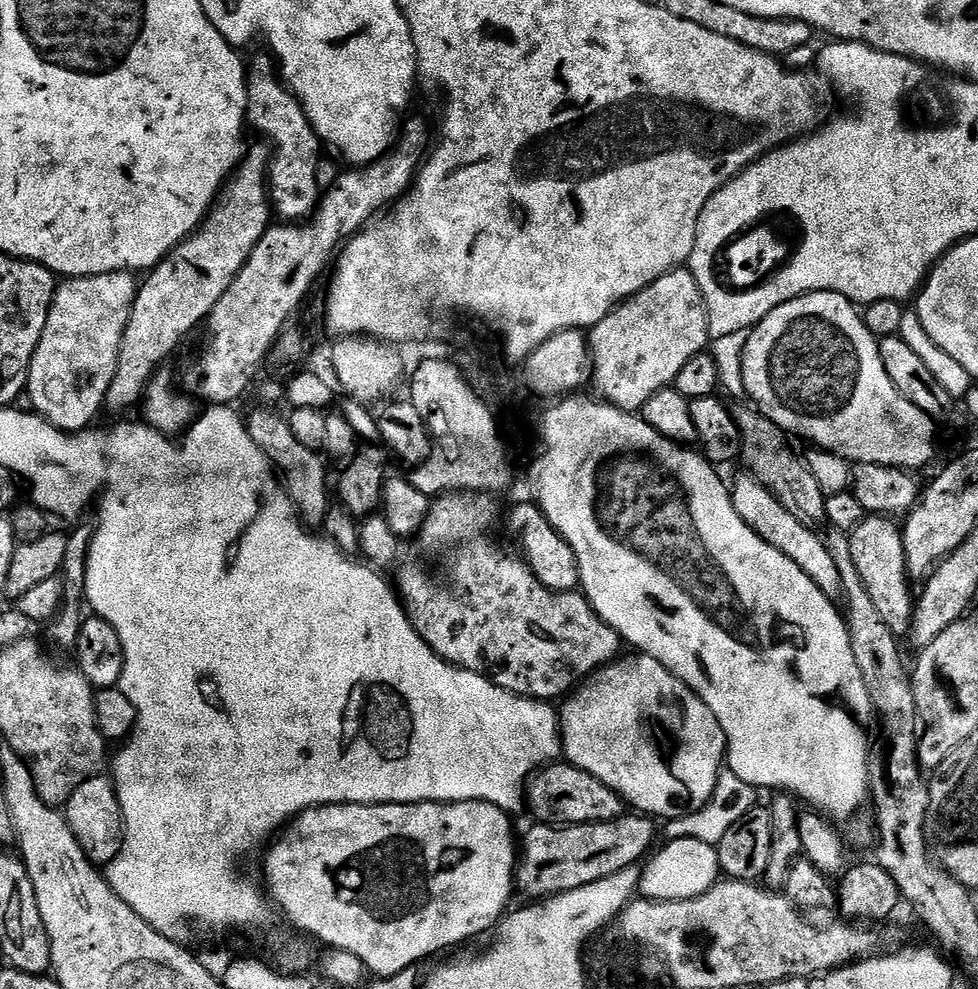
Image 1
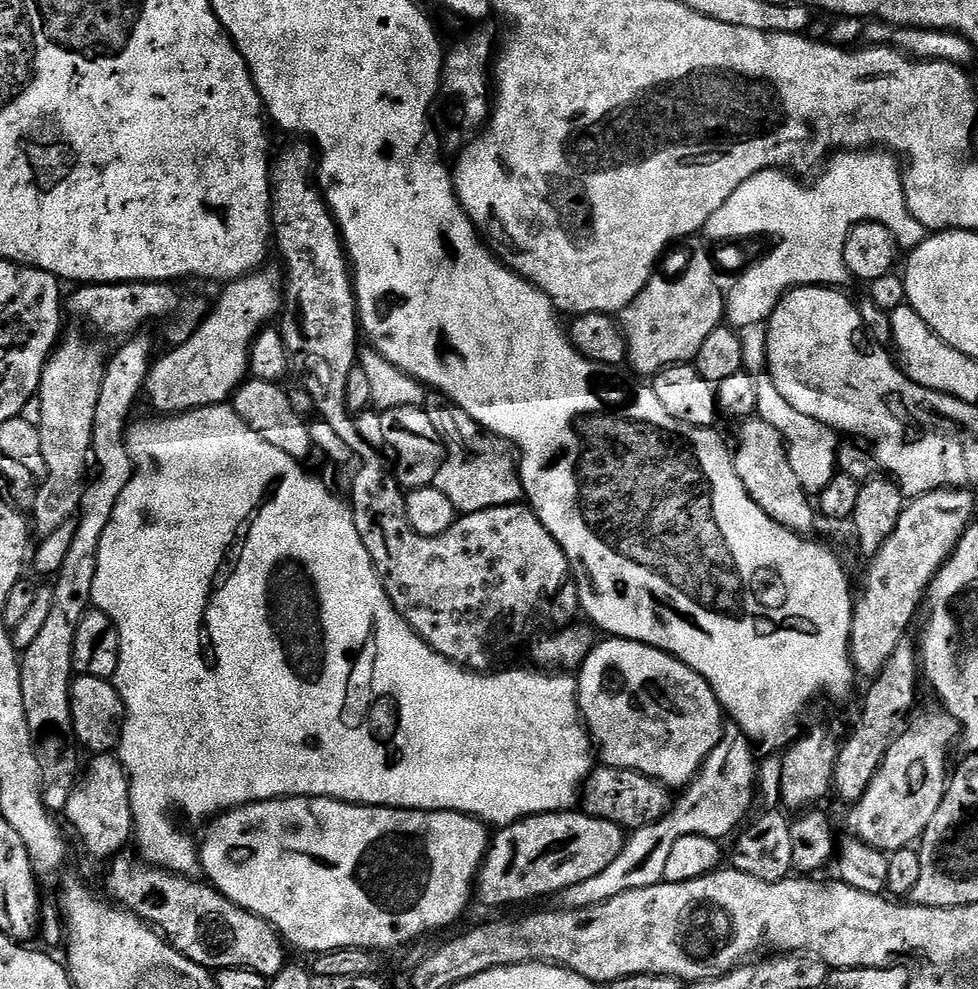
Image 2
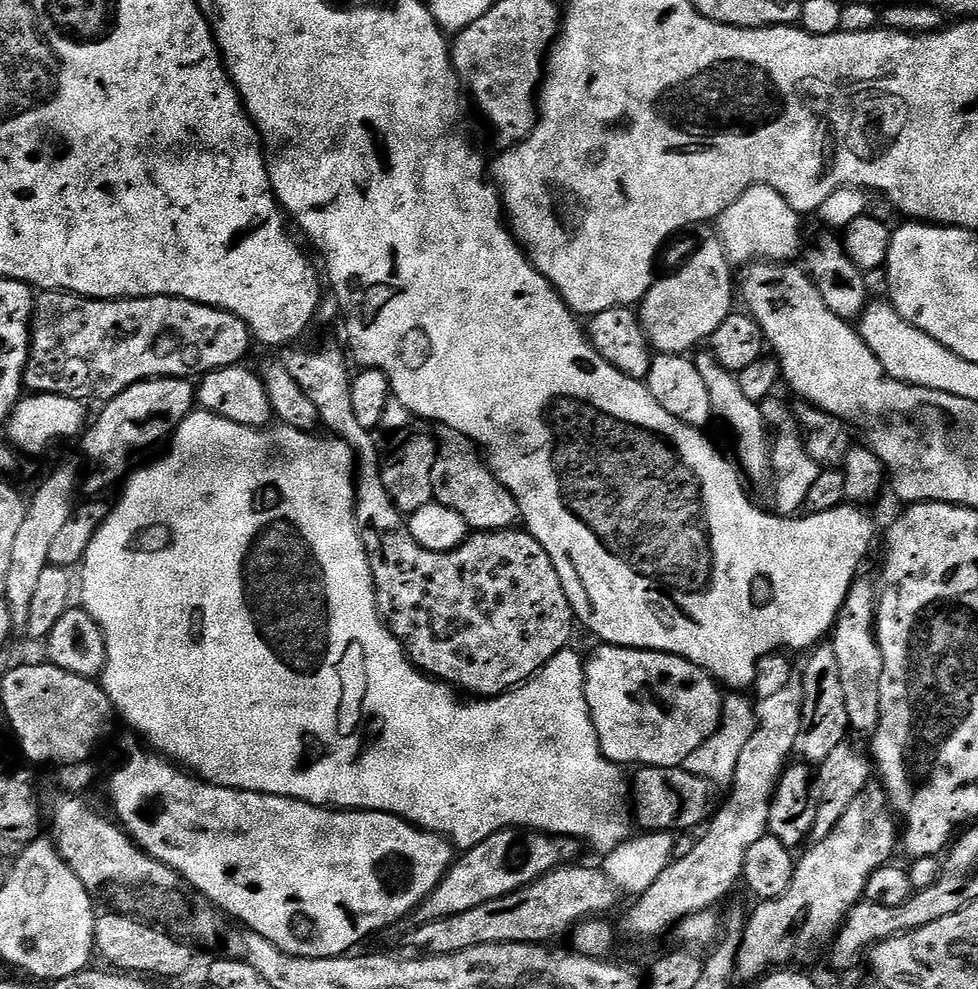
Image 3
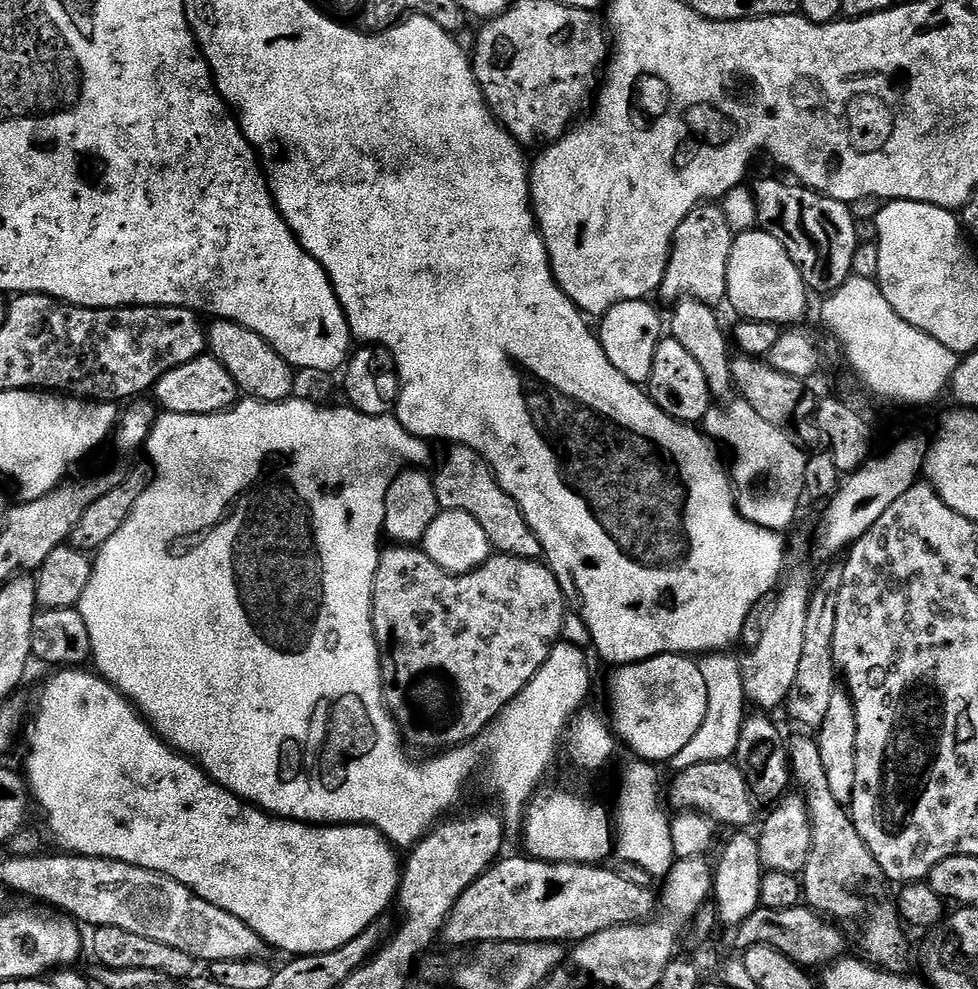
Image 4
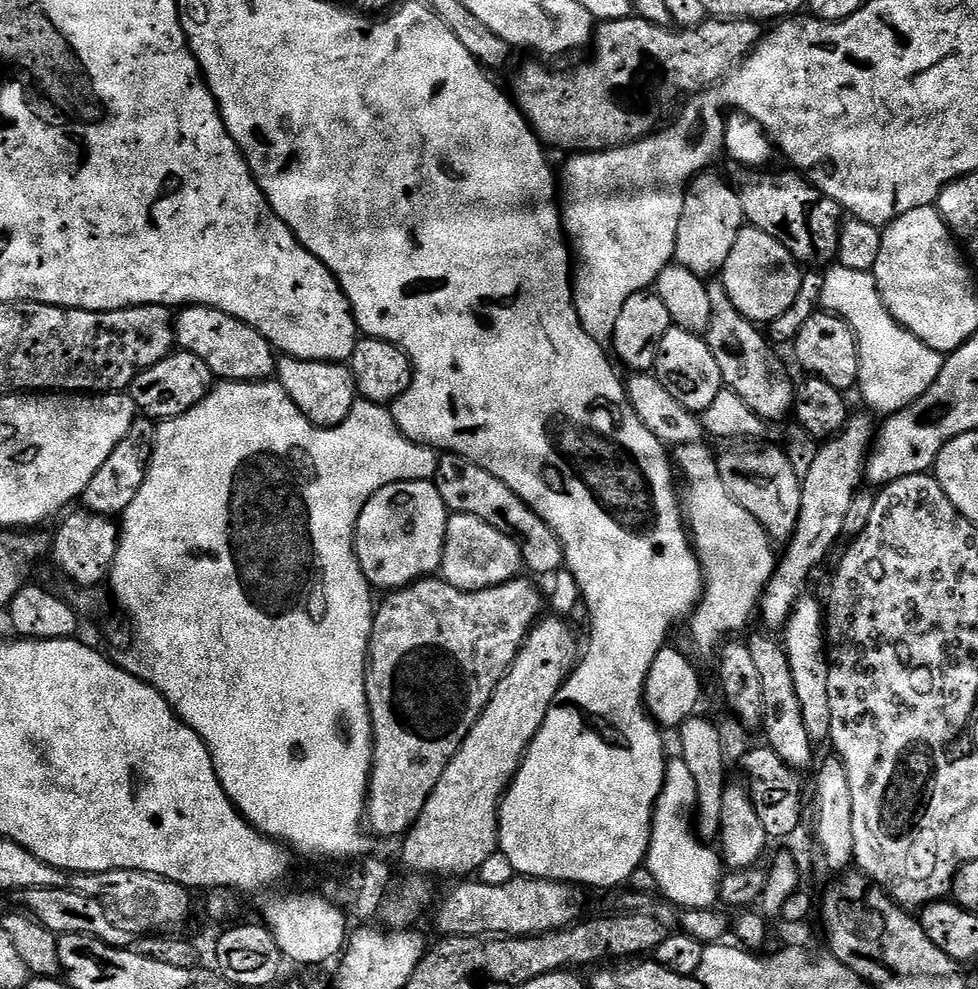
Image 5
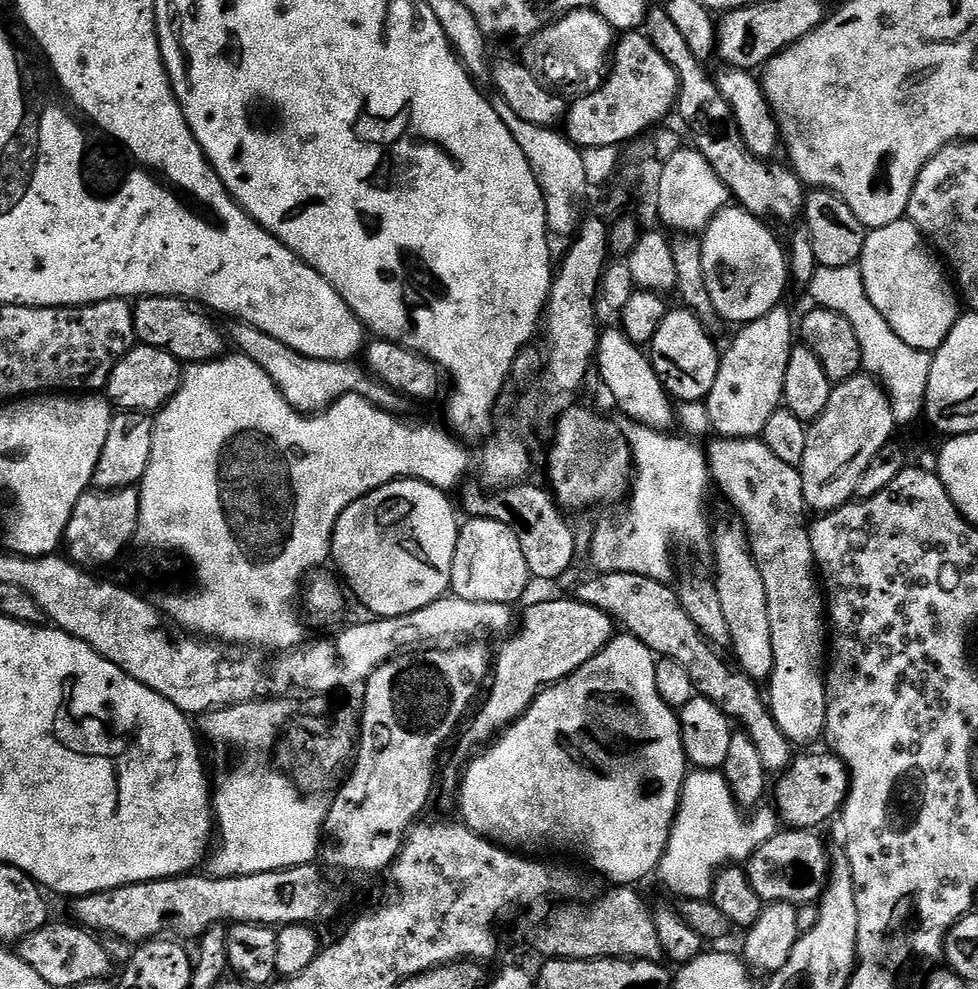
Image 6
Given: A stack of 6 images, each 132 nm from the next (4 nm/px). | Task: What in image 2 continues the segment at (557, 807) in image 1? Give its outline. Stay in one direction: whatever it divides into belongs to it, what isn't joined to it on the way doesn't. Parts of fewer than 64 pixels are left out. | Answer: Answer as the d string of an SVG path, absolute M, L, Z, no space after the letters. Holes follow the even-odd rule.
M593 767L592 773L582 785L582 811L587 816L597 816L606 822L614 822L625 830L657 824L672 811L673 803L674 796L667 784L625 768Z

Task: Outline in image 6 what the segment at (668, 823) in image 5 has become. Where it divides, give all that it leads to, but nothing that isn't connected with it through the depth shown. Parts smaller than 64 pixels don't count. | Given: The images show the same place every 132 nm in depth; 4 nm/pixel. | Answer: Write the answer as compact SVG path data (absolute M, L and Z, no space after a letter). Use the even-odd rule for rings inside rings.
M689 771L684 778L684 788L680 791L680 805L672 823L668 850L660 859L658 877L661 882L670 891L677 892L677 897L685 900L709 899L712 884L721 868L725 865L743 865L754 850L758 850L758 846L776 836L777 813L771 807L764 807L757 807L751 814L745 814L736 803L723 771Z

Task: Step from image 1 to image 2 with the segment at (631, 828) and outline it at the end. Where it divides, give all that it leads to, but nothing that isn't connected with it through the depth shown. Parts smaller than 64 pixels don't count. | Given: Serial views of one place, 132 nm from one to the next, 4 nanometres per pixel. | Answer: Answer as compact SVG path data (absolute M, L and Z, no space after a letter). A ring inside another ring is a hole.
M582 810L563 812L543 812L528 816L513 824L503 825L500 832L491 837L488 853L484 855L484 865L480 868L474 885L474 896L488 908L500 908L503 904L520 904L523 900L536 900L539 896L552 896L564 892L594 874L602 874L618 854L622 854L626 839L625 829L614 822L606 822L597 816L587 816Z

